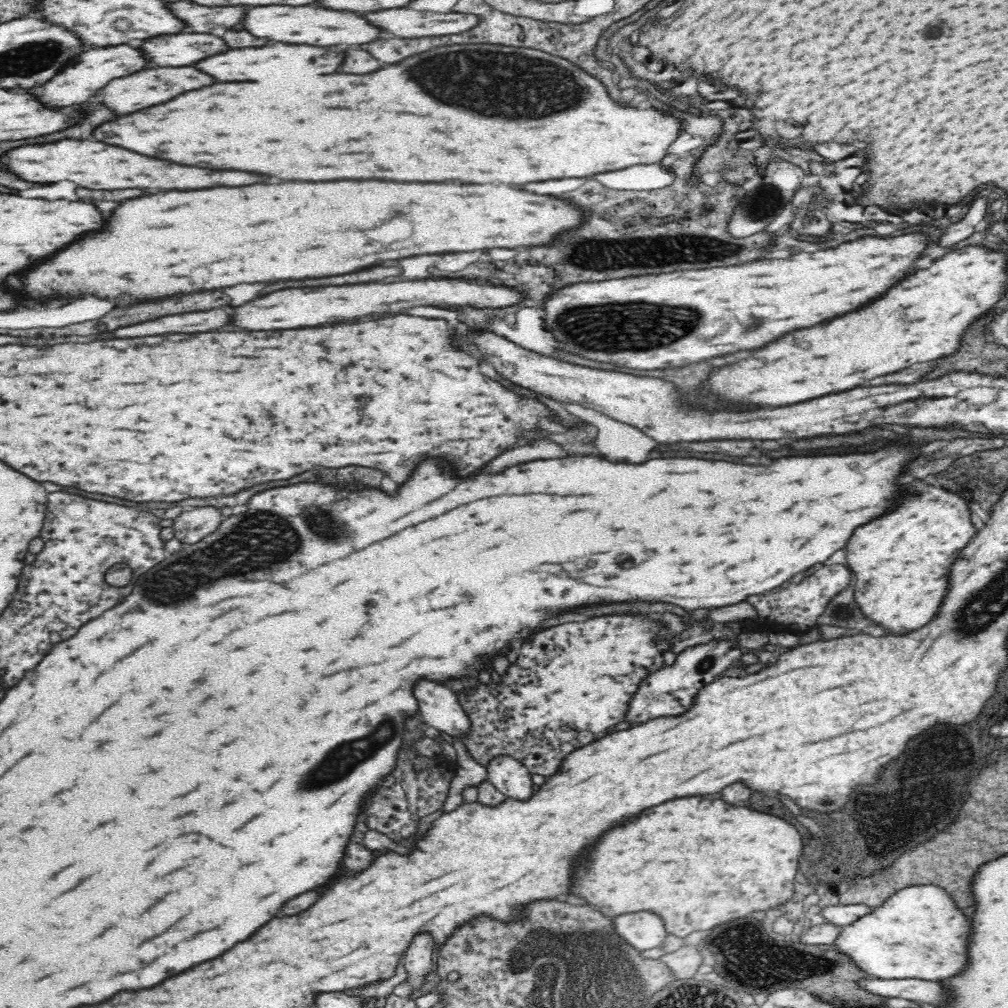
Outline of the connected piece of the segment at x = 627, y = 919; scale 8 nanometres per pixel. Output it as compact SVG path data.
M636 912L636 914L624 914L614 918L614 932L620 940L636 948L638 952L660 948L664 938L668 936L664 922L650 914L650 912Z

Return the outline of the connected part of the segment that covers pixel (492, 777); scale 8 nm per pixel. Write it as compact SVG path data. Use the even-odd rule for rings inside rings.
M496 756L494 760L490 760L486 770L488 770L486 780L490 780L502 794L506 794L506 798L526 800L534 794L530 770L516 758Z

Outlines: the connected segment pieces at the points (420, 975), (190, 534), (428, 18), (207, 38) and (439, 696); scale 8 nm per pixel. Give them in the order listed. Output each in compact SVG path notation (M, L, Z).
M432 932L414 934L404 954L404 966L410 974L408 982L412 982L414 988L420 988L420 984L424 984L426 978L432 978L430 968L436 964L434 958L436 958L436 942Z
M214 506L184 510L184 514L178 516L176 524L172 526L176 530L174 538L178 538L182 544L196 544L216 532L222 522L224 516Z
M382 10L364 14L364 20L382 30L382 32L394 32L402 38L420 38L420 36L444 36L444 34L460 34L468 28L472 28L478 18L470 14L432 14L432 12L414 12L414 10Z
M170 34L142 40L142 54L156 66L186 66L218 52L226 52L228 46L212 34Z
M418 678L412 686L412 696L418 702L422 718L430 726L444 730L446 736L464 740L470 720L446 684L430 678Z

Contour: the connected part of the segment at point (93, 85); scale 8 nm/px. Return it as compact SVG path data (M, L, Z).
M120 44L120 46L112 46L112 48L92 48L82 52L78 58L74 58L74 64L68 64L66 68L62 68L62 72L56 72L54 78L46 80L38 90L34 90L34 98L44 106L44 108L68 108L68 106L76 106L86 102L86 98L94 96L94 92L102 86L106 86L108 80L112 78L120 78L126 74L132 74L140 68L144 68L144 58L138 50Z

